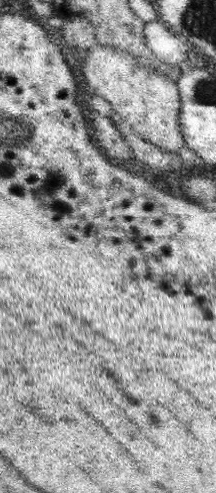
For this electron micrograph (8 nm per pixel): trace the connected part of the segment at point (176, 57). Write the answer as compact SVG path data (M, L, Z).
M162 21L146 22L144 26L147 48L165 64L178 65L187 59L189 44L173 33Z

